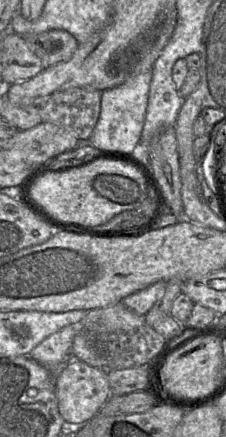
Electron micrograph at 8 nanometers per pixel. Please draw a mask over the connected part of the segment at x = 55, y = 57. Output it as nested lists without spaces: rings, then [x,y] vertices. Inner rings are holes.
[[[62,29],[29,33],[24,38],[45,67],[70,59],[79,46],[76,38]]]

